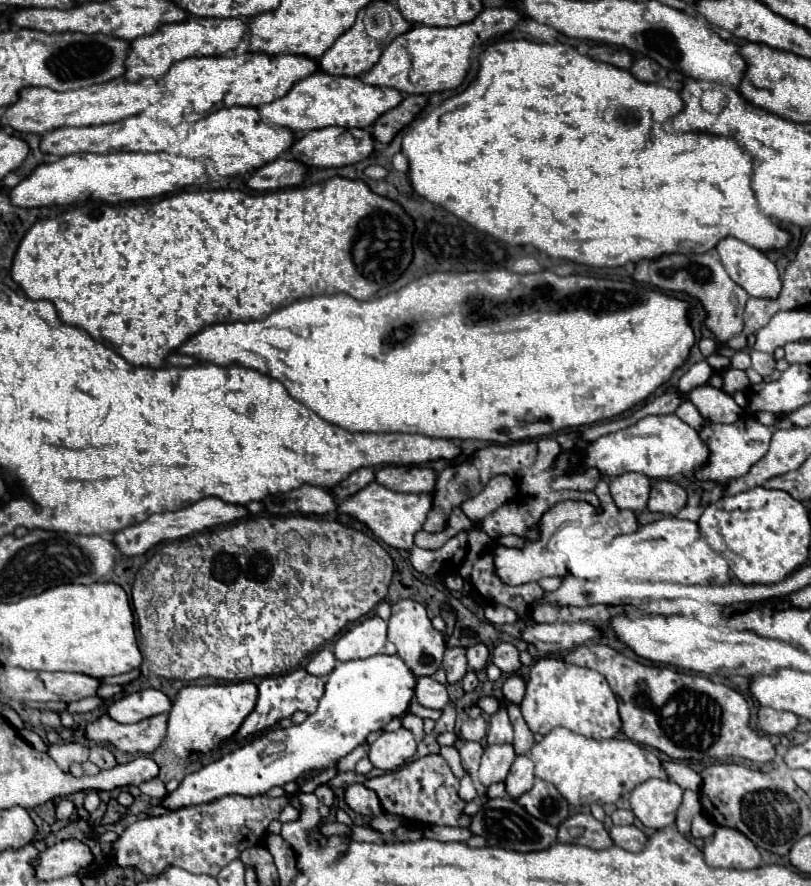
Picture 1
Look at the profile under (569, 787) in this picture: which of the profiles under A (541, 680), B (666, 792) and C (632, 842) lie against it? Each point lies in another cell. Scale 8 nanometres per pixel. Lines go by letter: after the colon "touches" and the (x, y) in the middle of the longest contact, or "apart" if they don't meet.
A: touches (580, 734)
B: touches (647, 780)
C: apart

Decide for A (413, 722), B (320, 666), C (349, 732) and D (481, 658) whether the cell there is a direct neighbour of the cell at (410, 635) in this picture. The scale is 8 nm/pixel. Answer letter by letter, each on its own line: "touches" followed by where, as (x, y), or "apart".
A: apart
B: apart
C: touches (407, 665)
D: apart

